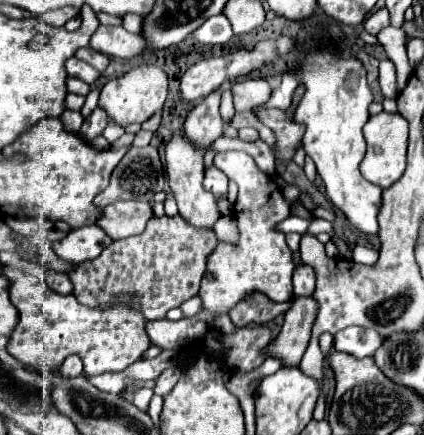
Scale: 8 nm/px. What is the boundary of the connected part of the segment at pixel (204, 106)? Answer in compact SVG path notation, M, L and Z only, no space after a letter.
M213 90L201 102L193 106L185 120L185 134L193 140L199 148L209 148L215 138L223 134L223 120L219 116L219 102L221 90Z

